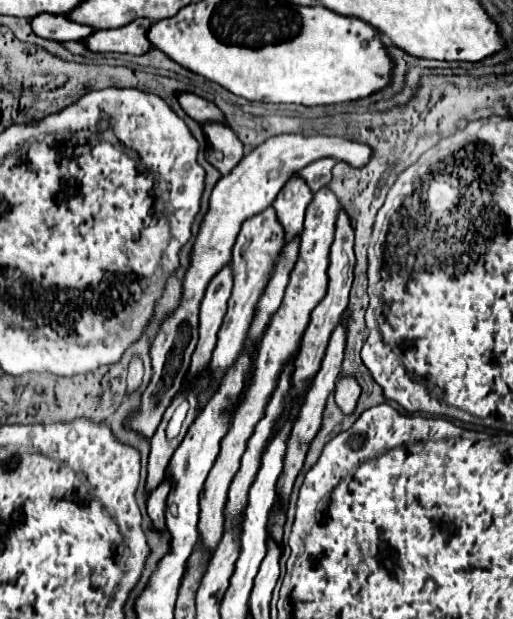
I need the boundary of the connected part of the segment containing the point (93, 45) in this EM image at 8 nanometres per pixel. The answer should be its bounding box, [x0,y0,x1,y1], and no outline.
[88,19,152,55]

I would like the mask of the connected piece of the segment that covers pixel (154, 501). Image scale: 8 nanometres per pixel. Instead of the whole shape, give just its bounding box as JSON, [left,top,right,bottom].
[148,481,168,531]

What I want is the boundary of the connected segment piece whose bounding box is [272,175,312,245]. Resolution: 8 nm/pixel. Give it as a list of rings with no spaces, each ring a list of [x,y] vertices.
[[[292,177],[288,185],[280,191],[280,197],[272,203],[276,217],[284,229],[284,245],[296,239],[302,233],[302,223],[304,223],[304,211],[308,203],[312,201],[312,193],[308,193],[308,185],[300,181],[300,177]]]

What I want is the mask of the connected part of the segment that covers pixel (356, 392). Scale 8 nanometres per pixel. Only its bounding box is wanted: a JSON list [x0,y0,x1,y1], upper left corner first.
[334,375,360,415]

